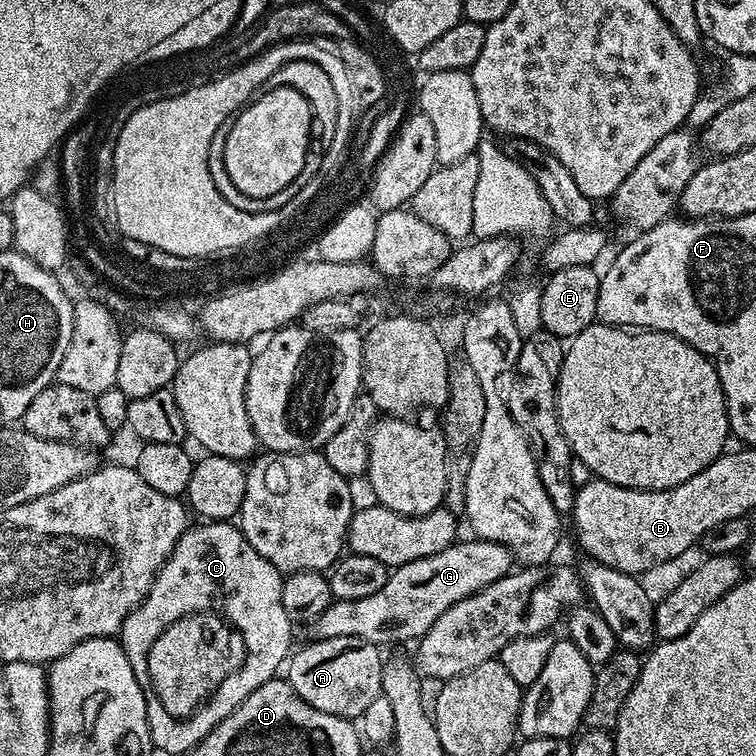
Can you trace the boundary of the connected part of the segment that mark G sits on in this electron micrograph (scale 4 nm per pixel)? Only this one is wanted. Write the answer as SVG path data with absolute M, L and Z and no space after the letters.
M461 539L438 554L391 569L382 590L366 598L333 600L315 620L315 635L320 638L358 638L373 646L396 639L419 641L437 618L454 606L454 602L462 602L462 598L473 596L478 590L490 586L490 582L498 582L498 578L513 571L514 557L508 548L498 542L471 539Z

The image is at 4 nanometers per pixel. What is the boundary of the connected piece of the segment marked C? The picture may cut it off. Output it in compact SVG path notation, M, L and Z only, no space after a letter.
M200 522L197 528L185 528L184 533L178 537L172 551L148 585L148 592L120 624L118 643L129 660L139 658L143 649L150 650L150 646L156 641L158 634L166 630L166 626L183 616L219 614L232 625L244 644L243 663L252 664L252 668L260 664L259 676L267 676L271 680L276 672L275 668L280 663L281 667L289 659L288 635L294 631L292 621L286 618L286 610L282 610L280 605L283 585L282 573L270 562L266 562L266 558L262 558L262 554L258 554L254 546L250 546L250 542L246 542L235 523Z

